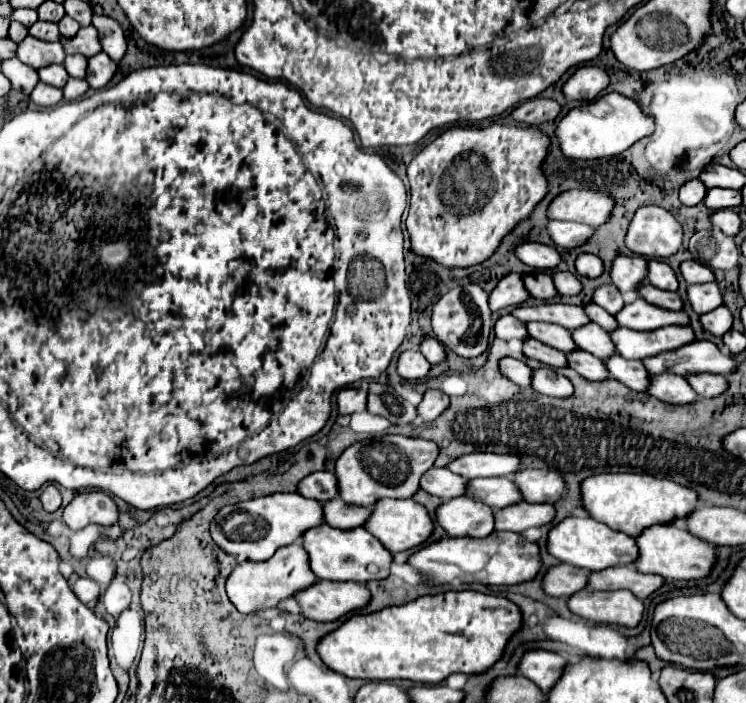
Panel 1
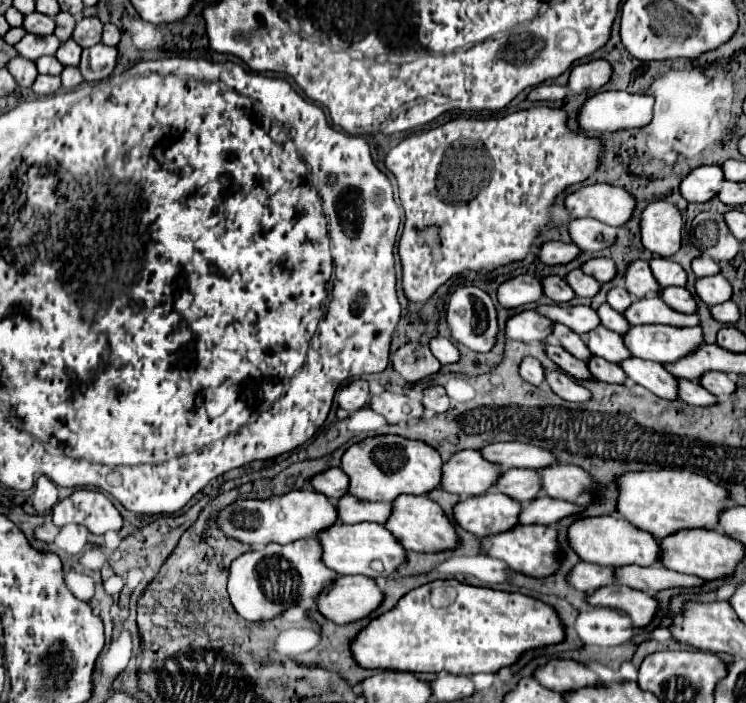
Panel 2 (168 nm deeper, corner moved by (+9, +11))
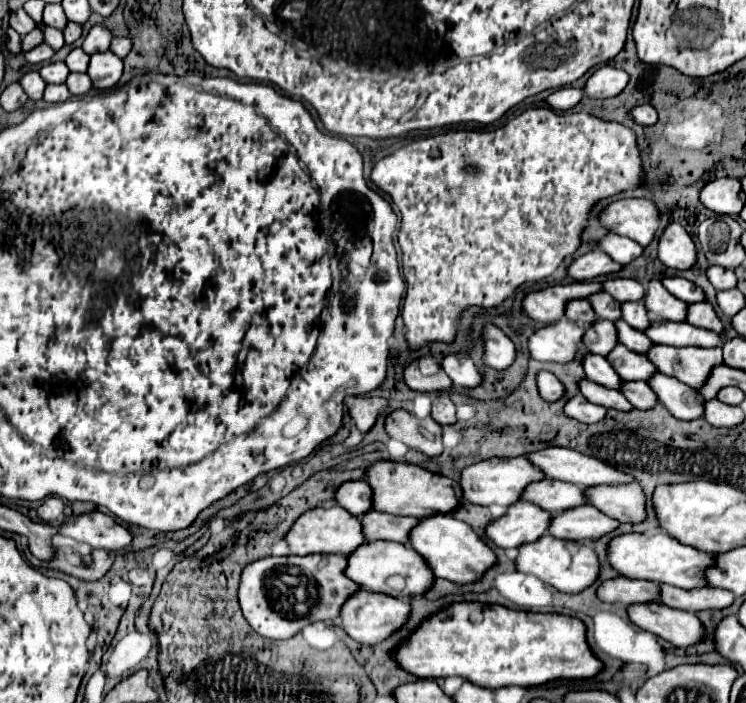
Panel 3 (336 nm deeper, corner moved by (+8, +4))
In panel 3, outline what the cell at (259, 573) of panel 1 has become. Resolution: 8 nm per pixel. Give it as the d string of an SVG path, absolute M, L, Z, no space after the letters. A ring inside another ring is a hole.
M288 555L264 557L250 563L242 571L240 607L250 627L268 639L290 639L306 625L316 621L332 623L340 617L340 609L360 585L346 577L348 559L344 555Z

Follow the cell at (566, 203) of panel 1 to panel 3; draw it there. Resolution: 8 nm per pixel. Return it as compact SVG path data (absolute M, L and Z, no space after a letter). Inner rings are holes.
M622 199L610 203L600 219L616 235L630 237L642 247L648 247L656 237L660 211L648 199Z

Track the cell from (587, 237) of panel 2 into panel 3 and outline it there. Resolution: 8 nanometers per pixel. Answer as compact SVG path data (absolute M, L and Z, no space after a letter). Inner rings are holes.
M614 233L604 237L598 245L604 253L608 253L616 263L622 263L622 265L628 265L630 261L634 261L636 257L640 257L644 253L642 245L638 245L636 241L632 241L628 237L620 237Z

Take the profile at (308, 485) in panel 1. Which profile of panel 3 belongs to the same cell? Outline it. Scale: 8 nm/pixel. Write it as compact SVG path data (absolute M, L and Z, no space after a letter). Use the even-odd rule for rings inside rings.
M348 481L340 491L336 491L336 501L346 511L360 517L372 511L372 487L366 481Z

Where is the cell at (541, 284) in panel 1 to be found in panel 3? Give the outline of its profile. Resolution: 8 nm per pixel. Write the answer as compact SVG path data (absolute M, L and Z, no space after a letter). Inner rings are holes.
M574 299L572 303L568 303L566 317L570 321L582 321L586 325L592 325L596 321L596 313L594 313L590 301L586 301L586 299Z

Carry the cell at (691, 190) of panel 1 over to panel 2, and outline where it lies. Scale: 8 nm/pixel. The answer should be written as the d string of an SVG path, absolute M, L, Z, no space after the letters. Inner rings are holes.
M699 166L689 172L679 184L679 192L687 202L707 202L715 196L715 188L723 182L719 166Z

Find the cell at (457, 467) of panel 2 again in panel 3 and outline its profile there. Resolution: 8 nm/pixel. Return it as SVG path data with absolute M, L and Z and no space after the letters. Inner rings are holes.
M512 457L512 459L488 459L464 469L460 485L464 491L464 499L476 505L502 505L510 507L520 501L524 489L530 483L546 479L546 475L528 459L528 457Z

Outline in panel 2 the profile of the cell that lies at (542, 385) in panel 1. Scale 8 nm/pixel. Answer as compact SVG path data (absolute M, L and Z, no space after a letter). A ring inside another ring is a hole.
M549 370L545 374L545 382L547 386L559 394L563 400L569 400L569 402L583 402L583 400L589 400L591 394L587 388L583 388L579 382L575 382L571 376L567 376L565 372L561 370Z

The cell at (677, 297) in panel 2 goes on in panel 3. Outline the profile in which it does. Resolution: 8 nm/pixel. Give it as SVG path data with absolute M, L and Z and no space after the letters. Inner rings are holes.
M692 303L688 305L688 323L702 327L702 329L710 329L714 333L722 333L724 325L720 321L720 317L716 315L714 307L710 303Z

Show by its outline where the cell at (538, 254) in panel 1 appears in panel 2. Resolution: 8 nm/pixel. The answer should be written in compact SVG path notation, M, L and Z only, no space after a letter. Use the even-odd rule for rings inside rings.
M543 242L537 252L537 260L543 264L567 264L573 260L581 250L575 244L565 244L565 242Z

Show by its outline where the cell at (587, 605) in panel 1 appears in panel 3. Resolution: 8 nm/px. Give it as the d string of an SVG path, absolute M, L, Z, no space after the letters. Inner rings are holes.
M648 603L628 607L628 615L636 627L654 633L674 647L686 649L706 639L706 627L694 613L688 611L672 609L660 603Z

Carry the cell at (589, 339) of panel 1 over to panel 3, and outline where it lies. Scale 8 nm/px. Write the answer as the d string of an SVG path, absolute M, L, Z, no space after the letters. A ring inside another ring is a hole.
M618 345L616 351L612 351L612 355L608 355L606 359L614 365L616 373L624 381L650 381L658 373L658 369L650 363L646 355L636 355L624 345Z

